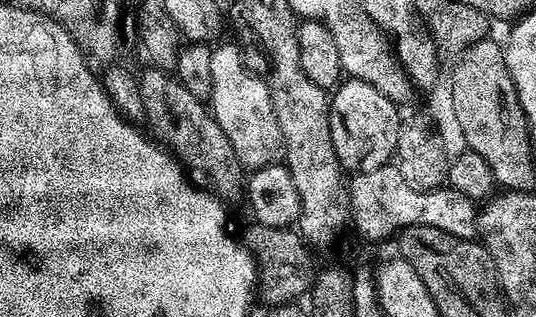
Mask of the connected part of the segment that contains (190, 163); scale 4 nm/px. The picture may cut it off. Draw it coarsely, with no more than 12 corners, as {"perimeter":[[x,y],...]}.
{"perimeter":[[171,71],[139,73],[151,135],[197,185],[243,197],[246,169],[209,105]]}

